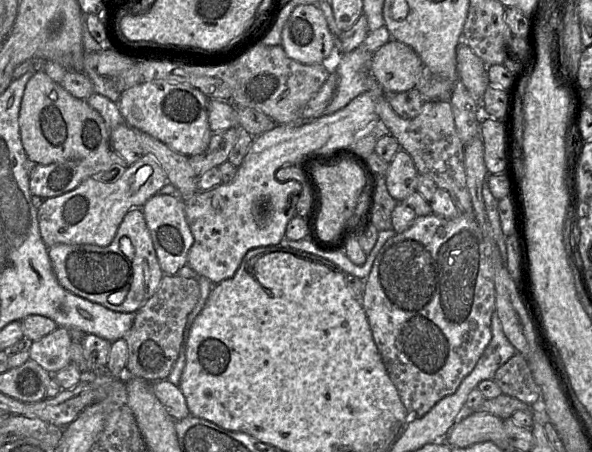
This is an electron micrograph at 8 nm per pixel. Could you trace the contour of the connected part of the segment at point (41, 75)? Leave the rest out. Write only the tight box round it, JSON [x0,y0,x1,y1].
[19,72,111,165]

